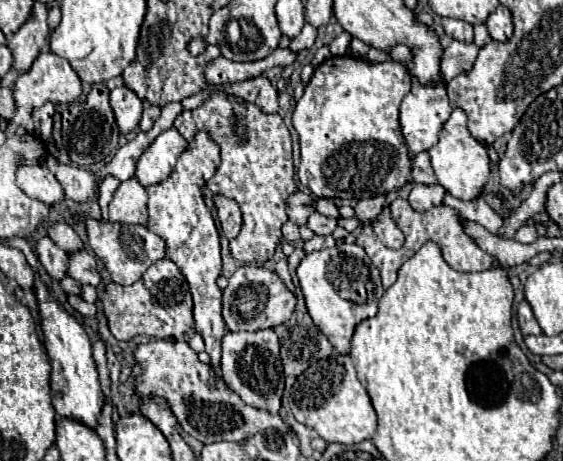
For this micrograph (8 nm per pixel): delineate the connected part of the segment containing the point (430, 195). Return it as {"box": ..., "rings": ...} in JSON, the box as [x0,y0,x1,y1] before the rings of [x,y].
{"box":[409,184,445,212],"rings":[[[415,184],[411,194],[409,194],[409,204],[417,210],[417,212],[425,212],[427,208],[439,206],[443,202],[445,196],[445,188],[441,184]]]}

